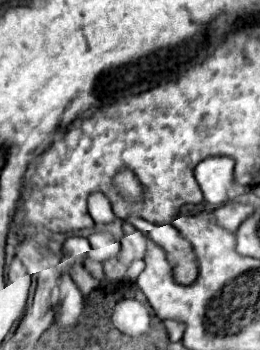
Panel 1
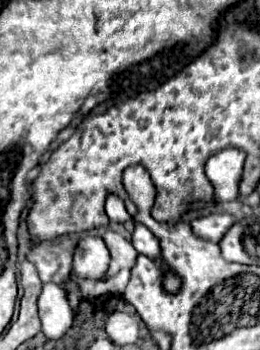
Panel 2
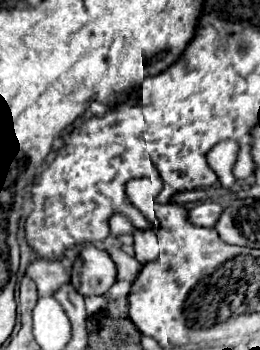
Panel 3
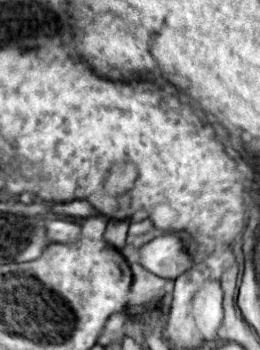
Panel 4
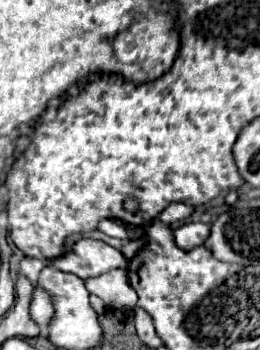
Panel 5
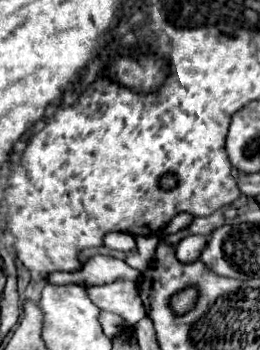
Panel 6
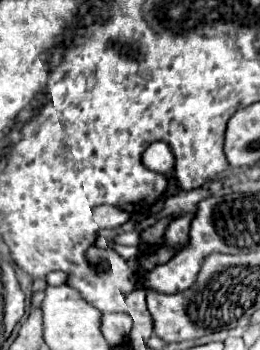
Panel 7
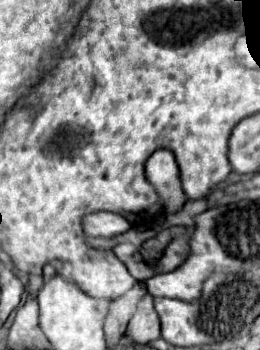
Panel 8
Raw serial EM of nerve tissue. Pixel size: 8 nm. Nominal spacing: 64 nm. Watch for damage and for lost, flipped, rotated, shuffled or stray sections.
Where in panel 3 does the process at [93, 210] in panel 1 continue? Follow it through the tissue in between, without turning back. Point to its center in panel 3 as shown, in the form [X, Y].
[120, 224]

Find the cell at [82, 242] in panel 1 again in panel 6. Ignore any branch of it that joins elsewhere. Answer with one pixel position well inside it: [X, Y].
[103, 269]

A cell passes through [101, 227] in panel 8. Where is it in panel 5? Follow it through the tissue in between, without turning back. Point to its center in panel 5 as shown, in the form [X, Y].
[111, 228]

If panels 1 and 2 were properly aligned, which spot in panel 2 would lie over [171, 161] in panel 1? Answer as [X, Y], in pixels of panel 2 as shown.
[181, 159]

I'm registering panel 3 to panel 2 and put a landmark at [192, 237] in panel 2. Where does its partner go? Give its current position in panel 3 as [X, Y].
[197, 221]

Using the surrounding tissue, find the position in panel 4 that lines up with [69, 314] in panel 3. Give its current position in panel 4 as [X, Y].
[189, 294]

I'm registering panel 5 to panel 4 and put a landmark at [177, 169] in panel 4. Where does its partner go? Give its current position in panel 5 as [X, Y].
[82, 170]

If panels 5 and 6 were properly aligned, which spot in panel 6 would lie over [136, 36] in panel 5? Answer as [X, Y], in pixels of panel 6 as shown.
[134, 52]

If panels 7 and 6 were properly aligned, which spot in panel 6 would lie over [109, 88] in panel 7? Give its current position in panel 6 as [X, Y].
[119, 114]

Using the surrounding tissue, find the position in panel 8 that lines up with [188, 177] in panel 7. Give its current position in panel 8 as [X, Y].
[192, 188]

